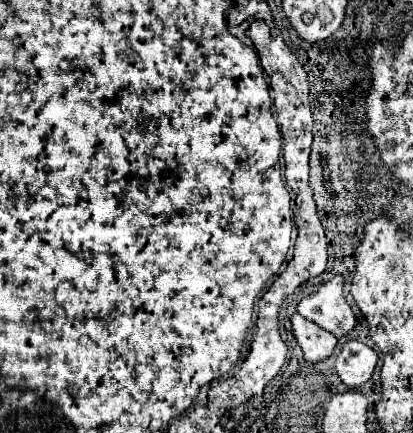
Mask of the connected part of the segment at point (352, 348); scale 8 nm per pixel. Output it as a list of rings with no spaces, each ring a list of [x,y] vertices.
[[[348,341],[336,359],[336,373],[344,385],[356,389],[372,377],[376,363],[378,353],[372,347],[360,341]]]

